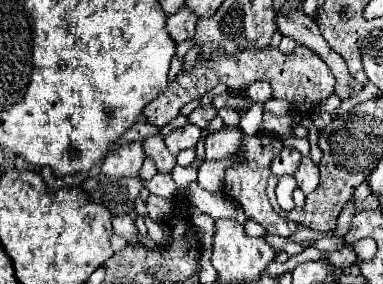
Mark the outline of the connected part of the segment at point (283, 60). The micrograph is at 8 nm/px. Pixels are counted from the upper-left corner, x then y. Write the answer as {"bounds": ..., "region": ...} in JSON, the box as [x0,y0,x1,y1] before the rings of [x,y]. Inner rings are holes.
{"bounds":[142,46,334,128],"region":[[[268,46],[264,50],[250,50],[250,52],[238,52],[234,56],[222,56],[222,54],[214,54],[208,62],[206,60],[198,60],[194,68],[180,72],[176,76],[174,82],[170,82],[166,86],[164,92],[158,94],[156,100],[152,100],[142,116],[146,116],[146,120],[150,124],[156,124],[158,128],[162,128],[164,124],[172,122],[178,114],[180,108],[192,100],[198,100],[200,96],[204,96],[206,92],[210,92],[216,84],[226,84],[230,90],[246,90],[250,84],[258,82],[258,80],[266,80],[272,86],[274,98],[286,100],[292,104],[292,110],[296,114],[300,114],[302,118],[310,118],[316,110],[316,106],[326,100],[328,96],[334,94],[334,76],[330,72],[330,68],[318,58],[314,56],[314,52],[310,52],[308,48],[296,46],[296,50],[288,56],[284,56],[280,50]]]}

